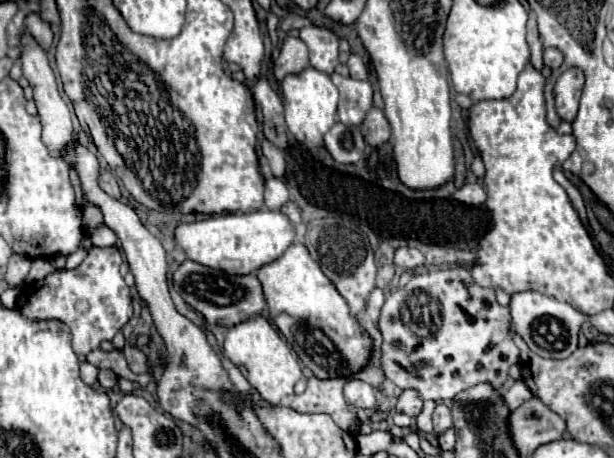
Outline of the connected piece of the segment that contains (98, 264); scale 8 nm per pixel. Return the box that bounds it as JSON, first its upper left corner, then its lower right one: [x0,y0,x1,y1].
[17,248,133,354]

